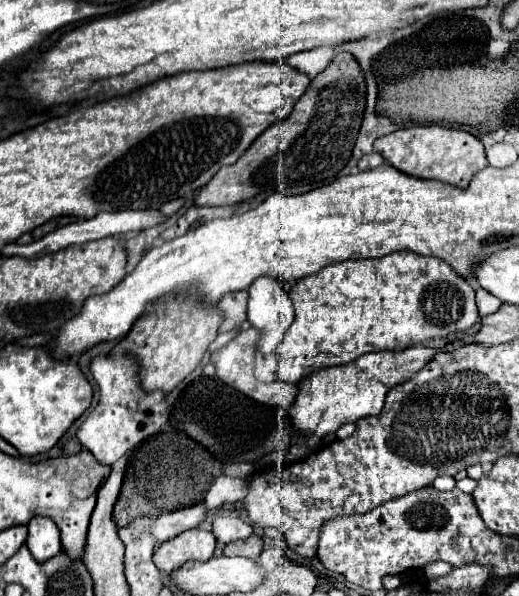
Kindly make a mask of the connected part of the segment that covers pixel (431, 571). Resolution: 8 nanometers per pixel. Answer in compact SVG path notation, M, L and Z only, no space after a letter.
M431 562L429 566L425 566L425 576L427 578L435 578L435 576L445 576L451 570L451 566L447 562Z

